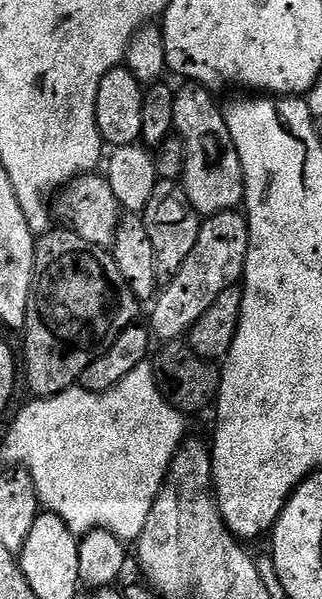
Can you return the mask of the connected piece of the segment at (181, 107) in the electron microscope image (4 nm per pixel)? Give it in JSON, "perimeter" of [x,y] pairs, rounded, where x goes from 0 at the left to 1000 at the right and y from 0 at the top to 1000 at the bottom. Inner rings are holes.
{"perimeter":[[[643,149],[606,150],[618,152],[559,150],[537,175],[540,217],[575,247],[565,324],[609,359],[665,362],[689,352],[727,352],[758,337],[755,270],[705,214],[696,187],[686,179],[680,185],[677,175],[655,167],[658,154]]]}

